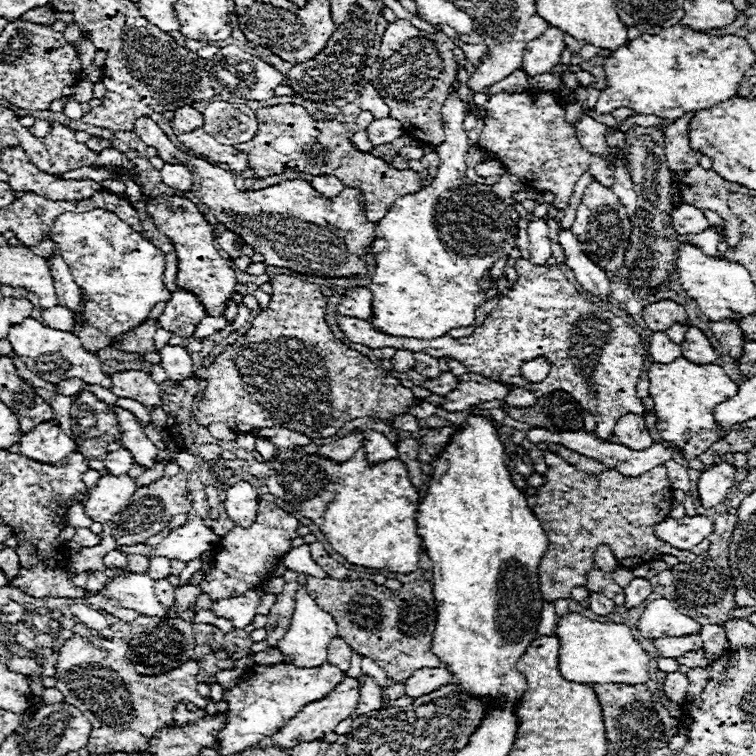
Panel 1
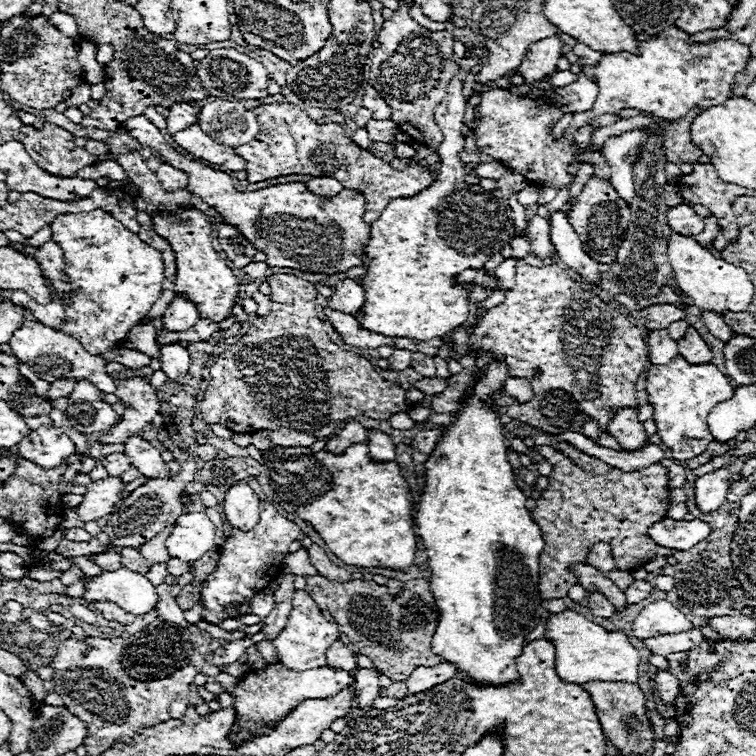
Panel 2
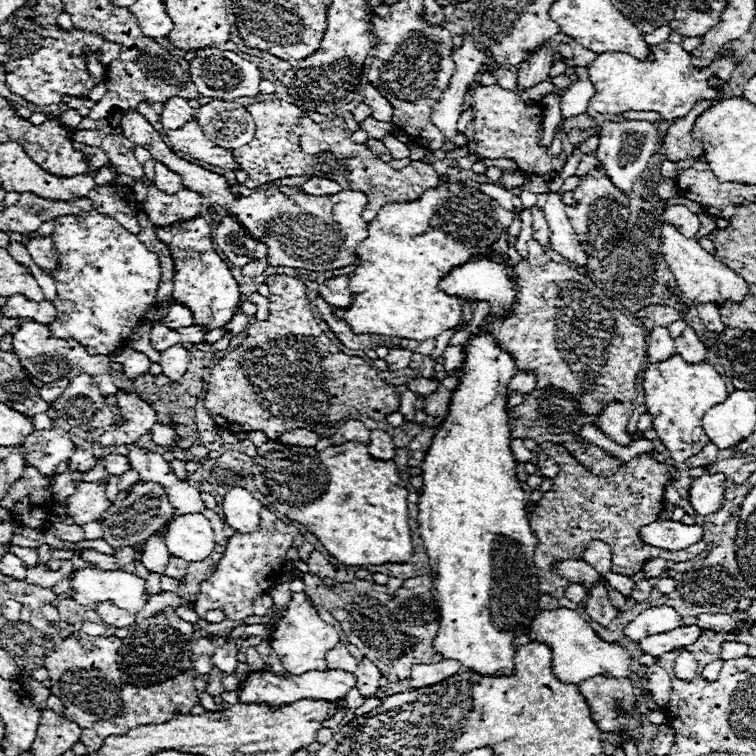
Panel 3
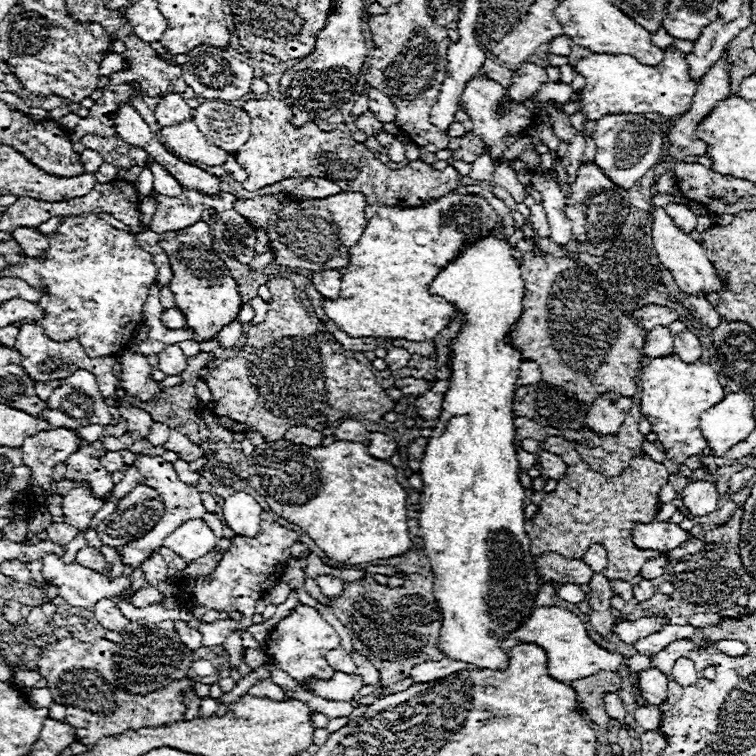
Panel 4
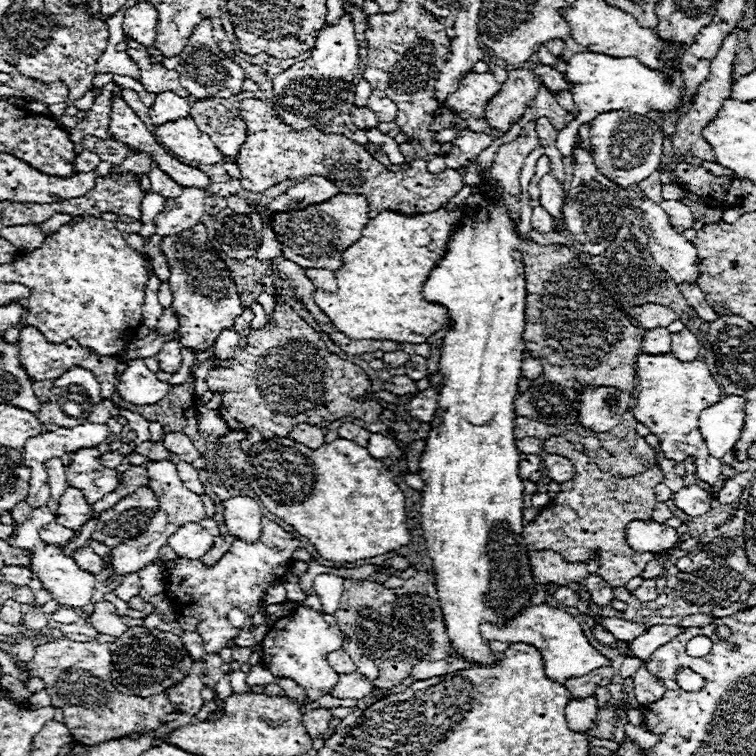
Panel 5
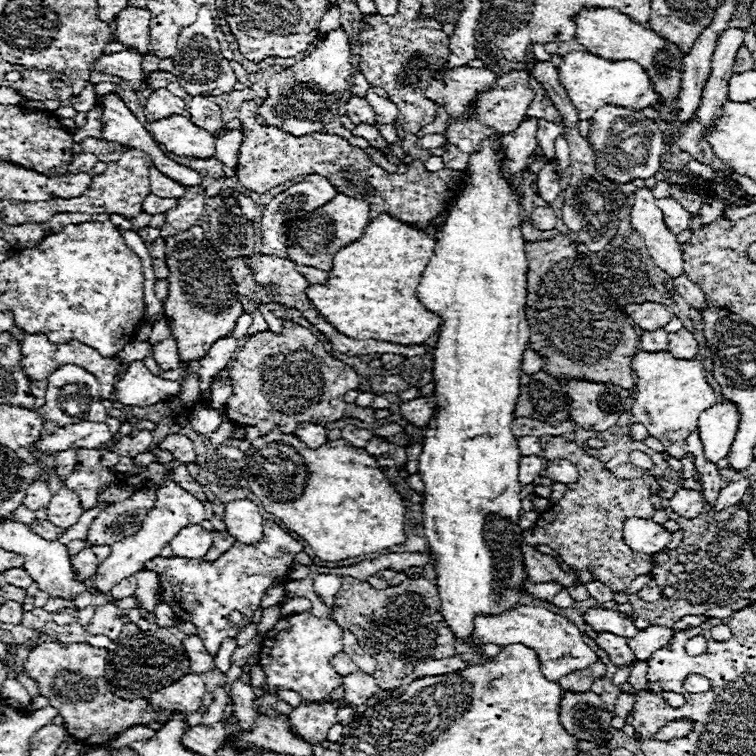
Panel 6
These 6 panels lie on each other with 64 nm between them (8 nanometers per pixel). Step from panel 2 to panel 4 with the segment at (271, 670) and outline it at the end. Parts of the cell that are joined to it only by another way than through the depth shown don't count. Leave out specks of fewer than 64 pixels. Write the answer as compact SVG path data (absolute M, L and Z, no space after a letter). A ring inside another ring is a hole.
M336 672L330 682L314 682L312 686L304 686L312 694L326 700L342 700L348 702L354 694L358 694L366 684L358 674L342 674ZM262 680L262 682L256 682L250 690L248 690L252 696L266 696L266 698L274 698L274 700L286 700L284 692L280 686L276 686L272 680Z

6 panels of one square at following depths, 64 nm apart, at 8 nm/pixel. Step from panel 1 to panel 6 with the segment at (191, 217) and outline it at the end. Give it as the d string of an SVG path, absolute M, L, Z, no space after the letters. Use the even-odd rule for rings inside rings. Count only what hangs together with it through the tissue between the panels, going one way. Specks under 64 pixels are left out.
M192 226L190 230L164 238L164 254L168 264L166 280L170 294L166 302L162 302L162 308L170 322L172 336L178 342L178 356L182 364L190 364L192 360L202 360L216 340L230 336L238 316L242 316L244 310L228 266L218 258L216 250L204 238L200 226Z

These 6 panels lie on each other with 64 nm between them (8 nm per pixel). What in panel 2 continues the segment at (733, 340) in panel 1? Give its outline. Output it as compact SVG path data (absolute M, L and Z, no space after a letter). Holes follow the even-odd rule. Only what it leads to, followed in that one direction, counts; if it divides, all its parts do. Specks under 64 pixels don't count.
M704 310L704 312L702 312L702 320L704 320L706 328L708 328L716 338L720 338L722 342L728 342L728 338L732 336L732 330L730 330L730 326L726 326L726 322L724 322L716 312Z

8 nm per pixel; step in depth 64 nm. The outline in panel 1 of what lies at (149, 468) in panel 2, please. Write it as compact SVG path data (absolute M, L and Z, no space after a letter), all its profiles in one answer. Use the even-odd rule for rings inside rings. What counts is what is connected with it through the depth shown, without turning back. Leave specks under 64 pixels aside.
M112 406L112 410L118 416L118 426L122 430L122 446L126 450L130 450L134 462L142 468L154 468L158 464L158 448L146 438L142 426L138 424L138 420L128 412L122 410L118 406Z

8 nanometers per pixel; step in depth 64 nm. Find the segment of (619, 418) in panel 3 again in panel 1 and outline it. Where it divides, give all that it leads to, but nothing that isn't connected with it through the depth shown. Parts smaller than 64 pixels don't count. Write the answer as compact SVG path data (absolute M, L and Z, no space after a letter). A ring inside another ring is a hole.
M636 414L622 416L614 426L614 436L622 446L630 446L630 450L644 450L646 446L652 446L654 440L644 424L644 418Z

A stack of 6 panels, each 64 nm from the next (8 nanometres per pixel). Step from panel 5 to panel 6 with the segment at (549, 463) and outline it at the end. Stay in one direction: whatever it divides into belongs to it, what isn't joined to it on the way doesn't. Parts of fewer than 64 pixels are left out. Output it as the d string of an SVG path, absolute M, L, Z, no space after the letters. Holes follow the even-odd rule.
M552 460L546 464L546 470L542 472L542 476L550 478L552 482L572 484L576 482L576 468L566 460Z

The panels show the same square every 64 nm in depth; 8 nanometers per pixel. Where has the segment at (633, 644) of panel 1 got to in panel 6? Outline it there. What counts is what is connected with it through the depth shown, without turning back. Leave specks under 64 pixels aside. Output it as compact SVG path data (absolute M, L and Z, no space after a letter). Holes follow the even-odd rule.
M516 606L514 610L506 610L502 614L486 616L478 614L474 618L474 640L480 644L496 644L496 646L510 646L510 644L524 644L530 650L538 654L542 674L546 678L558 682L566 672L572 670L582 670L590 666L592 662L598 662L598 656L584 644L580 630L568 622L566 618L552 614L550 610L544 608L534 608L534 606Z

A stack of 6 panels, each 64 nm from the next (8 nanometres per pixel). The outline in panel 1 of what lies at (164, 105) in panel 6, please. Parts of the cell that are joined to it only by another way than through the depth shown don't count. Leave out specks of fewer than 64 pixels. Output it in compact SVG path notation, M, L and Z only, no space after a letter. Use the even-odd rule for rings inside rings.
M184 104L182 108L178 108L174 112L174 118L172 118L172 128L176 134L182 134L186 130L194 130L194 128L200 128L202 126L202 114L198 110L194 110L192 106Z

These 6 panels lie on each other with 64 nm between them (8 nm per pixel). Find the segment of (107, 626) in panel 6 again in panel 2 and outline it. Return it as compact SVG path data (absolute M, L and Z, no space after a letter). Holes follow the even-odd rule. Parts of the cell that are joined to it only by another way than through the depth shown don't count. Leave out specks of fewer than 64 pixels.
M96 602L96 604L92 604L90 608L96 610L96 612L100 612L106 620L114 620L114 622L118 622L118 624L122 624L122 626L128 626L128 624L132 624L132 622L136 620L134 614L124 612L124 610L118 608L114 602Z

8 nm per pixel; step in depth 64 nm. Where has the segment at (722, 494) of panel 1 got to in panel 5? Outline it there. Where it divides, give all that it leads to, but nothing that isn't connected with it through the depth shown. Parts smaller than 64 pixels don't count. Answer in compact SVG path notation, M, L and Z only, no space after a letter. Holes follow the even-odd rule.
M696 484L686 486L686 488L682 488L680 492L674 494L674 506L680 508L684 514L692 516L692 518L706 514L708 508L710 508L710 502L712 502L710 494Z

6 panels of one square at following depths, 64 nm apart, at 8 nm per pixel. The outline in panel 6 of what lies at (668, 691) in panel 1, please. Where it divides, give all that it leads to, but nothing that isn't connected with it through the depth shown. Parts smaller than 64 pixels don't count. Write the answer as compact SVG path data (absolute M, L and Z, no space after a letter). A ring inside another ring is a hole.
M634 662L632 668L630 668L630 676L628 676L628 682L632 684L634 690L642 690L646 688L648 684L648 678L646 678L646 670L648 670L648 664L646 662Z

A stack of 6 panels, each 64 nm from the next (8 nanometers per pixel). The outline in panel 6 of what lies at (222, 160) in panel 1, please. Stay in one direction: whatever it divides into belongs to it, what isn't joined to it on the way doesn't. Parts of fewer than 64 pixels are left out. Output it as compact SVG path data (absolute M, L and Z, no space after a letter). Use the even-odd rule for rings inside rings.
M180 114L148 122L146 130L152 134L154 142L162 144L168 152L174 152L178 156L208 158L216 152L212 134L194 126L188 118Z

